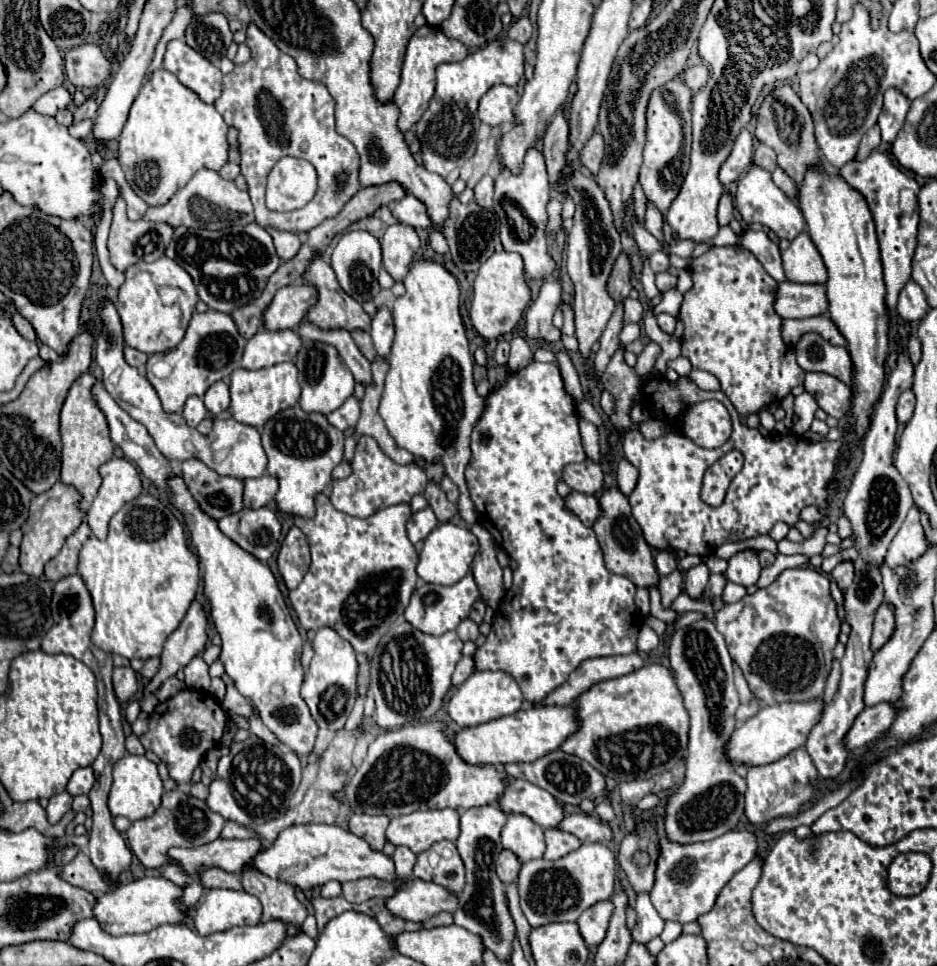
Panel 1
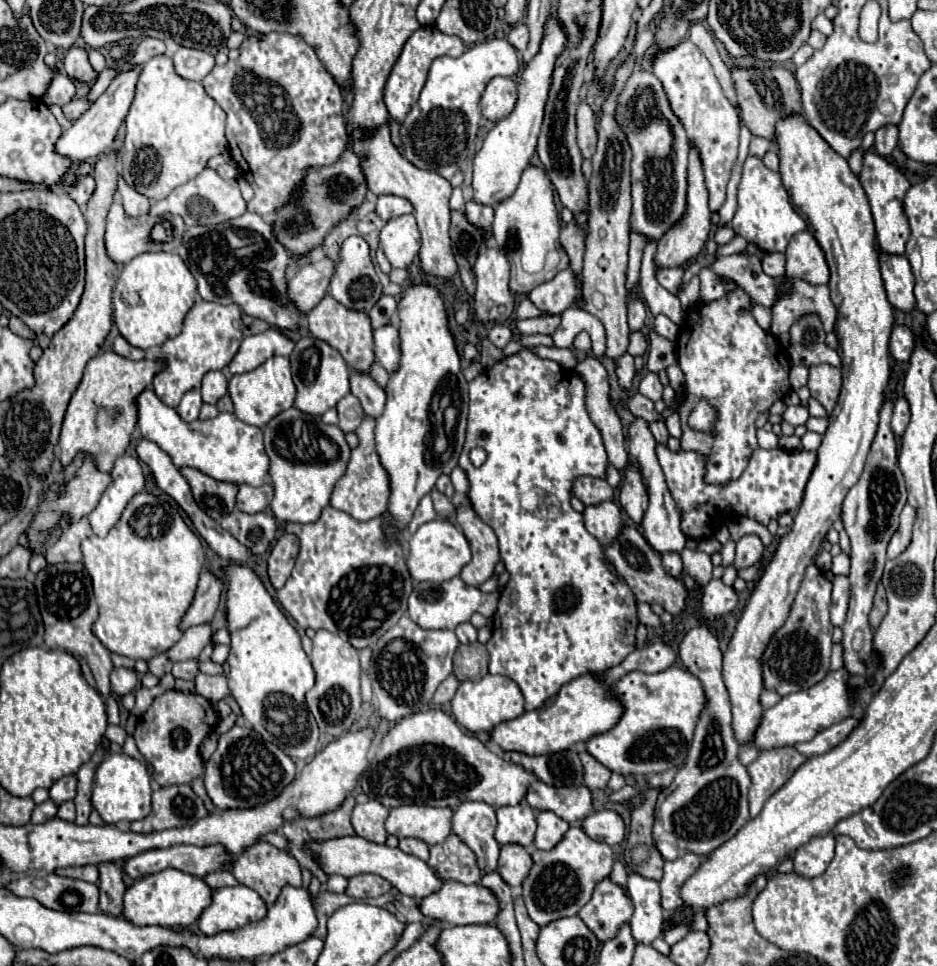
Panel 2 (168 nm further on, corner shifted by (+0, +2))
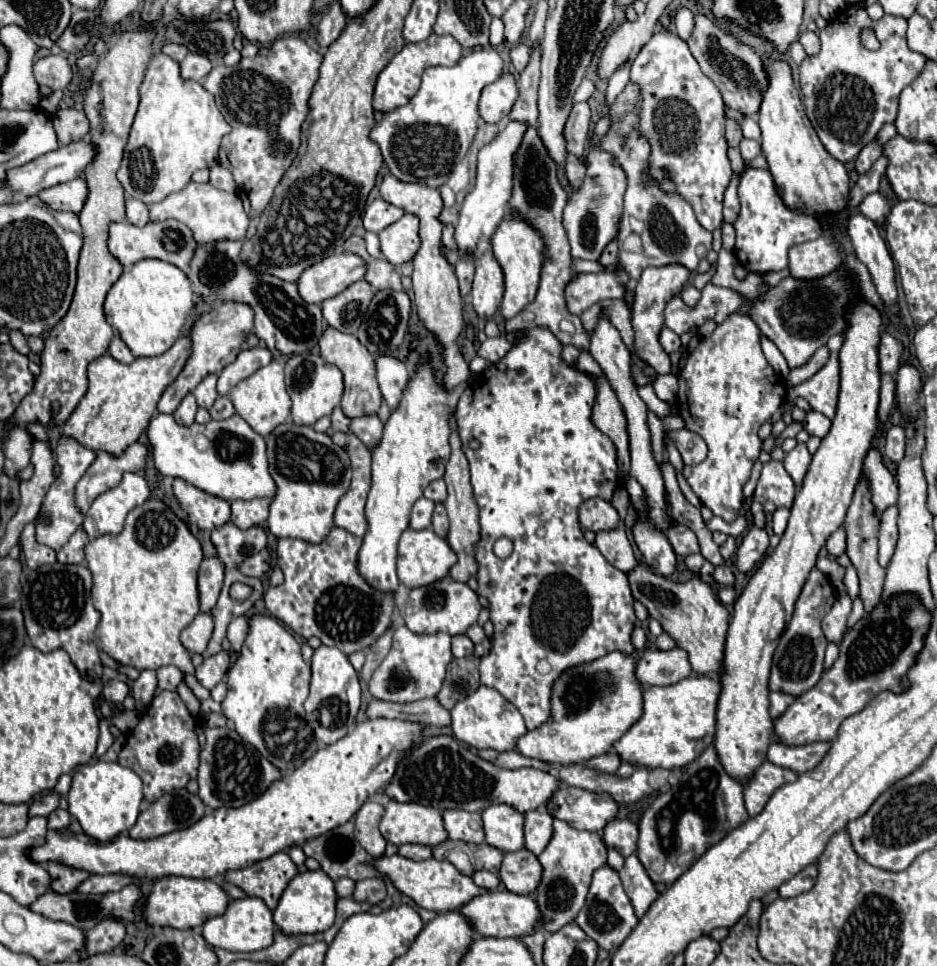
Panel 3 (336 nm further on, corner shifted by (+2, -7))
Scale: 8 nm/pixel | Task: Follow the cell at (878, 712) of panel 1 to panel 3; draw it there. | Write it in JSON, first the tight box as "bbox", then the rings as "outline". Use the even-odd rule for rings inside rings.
{"bbox":[768,741,830,775],"outline":[[[774,741],[768,749],[768,759],[774,765],[792,769],[800,775],[802,771],[814,769],[818,765],[818,759],[822,759],[822,755],[826,755],[828,749],[830,749],[830,743],[820,743],[820,741],[802,745],[802,747],[790,747],[790,745]]]}

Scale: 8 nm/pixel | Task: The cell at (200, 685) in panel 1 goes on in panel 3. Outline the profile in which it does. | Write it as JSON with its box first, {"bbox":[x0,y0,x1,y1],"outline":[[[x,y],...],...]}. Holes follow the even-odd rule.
{"bbox":[156,665,184,691],"outline":[[[174,665],[160,667],[156,673],[158,673],[158,687],[160,689],[174,691],[178,687],[178,683],[184,681],[184,673],[178,667],[174,667]]]}

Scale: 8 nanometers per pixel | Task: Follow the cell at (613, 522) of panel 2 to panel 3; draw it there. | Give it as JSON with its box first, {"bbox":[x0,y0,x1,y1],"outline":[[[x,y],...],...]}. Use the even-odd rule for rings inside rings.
{"bbox":[594,521,636,573],"outline":[[[622,521],[610,531],[596,533],[594,545],[606,557],[606,561],[612,563],[616,569],[620,569],[624,573],[634,569],[636,557],[634,557],[632,545],[630,545],[630,541],[628,541],[628,537],[624,533],[624,523]]]}

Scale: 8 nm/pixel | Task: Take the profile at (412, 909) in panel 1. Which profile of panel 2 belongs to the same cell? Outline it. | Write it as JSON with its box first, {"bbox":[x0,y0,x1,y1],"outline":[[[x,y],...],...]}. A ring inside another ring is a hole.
{"bbox":[420,880,500,926],"outline":[[[446,880],[440,892],[430,894],[420,902],[420,910],[430,920],[442,920],[442,922],[448,922],[454,926],[458,926],[458,924],[490,924],[496,920],[496,916],[500,912],[500,904],[498,904],[498,898],[492,894],[492,890],[484,888],[482,884],[466,886],[460,882]]]}

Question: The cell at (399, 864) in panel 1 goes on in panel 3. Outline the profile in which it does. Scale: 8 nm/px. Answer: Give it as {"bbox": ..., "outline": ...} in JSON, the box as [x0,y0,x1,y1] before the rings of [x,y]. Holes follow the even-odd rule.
{"bbox":[398,845,432,861],"outline":[[[400,845],[398,855],[414,859],[414,861],[424,861],[424,859],[432,857],[432,849],[426,845]]]}

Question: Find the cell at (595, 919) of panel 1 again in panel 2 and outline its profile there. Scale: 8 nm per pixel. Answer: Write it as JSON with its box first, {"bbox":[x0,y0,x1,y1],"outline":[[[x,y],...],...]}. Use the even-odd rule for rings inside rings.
{"bbox":[578,878,634,942],"outline":[[[604,878],[596,884],[590,902],[578,912],[578,916],[600,942],[606,942],[618,934],[620,926],[630,922],[632,912],[634,906],[624,888],[610,878]]]}

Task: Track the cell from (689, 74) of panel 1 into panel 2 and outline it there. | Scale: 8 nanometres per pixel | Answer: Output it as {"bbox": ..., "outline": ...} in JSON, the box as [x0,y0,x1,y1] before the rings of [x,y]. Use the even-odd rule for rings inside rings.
{"bbox":[650,40,740,212],"outline":[[[684,40],[672,48],[656,50],[650,56],[650,62],[652,72],[658,76],[658,80],[664,86],[664,92],[668,94],[672,112],[680,118],[686,130],[690,148],[698,150],[700,154],[710,210],[718,212],[726,198],[726,186],[738,156],[738,134],[740,134],[738,112],[726,100],[708,58],[690,40]]]}

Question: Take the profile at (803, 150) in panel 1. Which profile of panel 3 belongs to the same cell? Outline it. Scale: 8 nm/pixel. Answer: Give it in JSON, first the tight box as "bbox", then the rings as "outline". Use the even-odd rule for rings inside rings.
{"bbox":[688,15,768,117],"outline":[[[696,15],[696,29],[688,39],[688,47],[696,61],[700,63],[702,73],[716,83],[724,103],[730,109],[736,109],[746,117],[756,115],[760,111],[762,97],[768,87],[768,75],[760,55],[756,55],[748,45],[738,43],[732,35],[724,33],[714,19],[708,19],[704,15]]]}

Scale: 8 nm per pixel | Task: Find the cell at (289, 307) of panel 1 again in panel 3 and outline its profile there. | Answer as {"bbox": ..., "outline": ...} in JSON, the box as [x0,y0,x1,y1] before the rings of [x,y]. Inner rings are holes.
{"bbox":[298,251,366,305],"outline":[[[342,251],[308,267],[298,279],[298,293],[306,303],[318,305],[362,279],[364,271],[366,265],[358,255]]]}

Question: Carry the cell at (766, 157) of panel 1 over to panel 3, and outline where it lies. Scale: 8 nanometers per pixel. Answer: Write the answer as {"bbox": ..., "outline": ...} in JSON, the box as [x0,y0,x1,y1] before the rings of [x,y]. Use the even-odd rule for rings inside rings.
{"bbox":[740,139,762,163],"outline":[[[742,139],[740,143],[740,151],[742,151],[742,157],[746,163],[750,163],[752,159],[756,159],[760,153],[762,153],[762,147],[758,141],[752,141],[752,139]]]}

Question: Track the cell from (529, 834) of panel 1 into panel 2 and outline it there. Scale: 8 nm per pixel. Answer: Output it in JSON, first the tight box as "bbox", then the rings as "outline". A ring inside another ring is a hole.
{"bbox":[496,806,536,846],"outline":[[[500,806],[496,808],[496,840],[500,846],[504,844],[520,844],[530,846],[536,832],[536,816],[530,806]]]}

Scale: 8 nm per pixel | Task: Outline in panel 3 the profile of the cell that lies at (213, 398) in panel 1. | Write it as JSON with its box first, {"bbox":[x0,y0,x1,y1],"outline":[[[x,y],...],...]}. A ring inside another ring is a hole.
{"bbox":[192,375,218,409],"outline":[[[208,375],[206,379],[202,379],[202,383],[192,391],[198,405],[204,407],[204,409],[210,409],[218,397],[218,391],[216,391],[216,375]]]}

